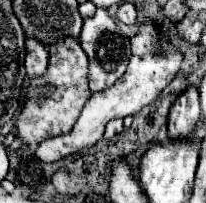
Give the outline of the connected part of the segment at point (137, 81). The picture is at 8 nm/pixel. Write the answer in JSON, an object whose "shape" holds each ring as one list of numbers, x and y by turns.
{"shape":[[150,22,142,24,136,38,132,38,132,56,130,56,128,70,124,72,124,76,118,78,118,82,114,86,110,86,108,90,104,90,100,94,92,94,92,98,86,102,74,130,70,134,58,136,58,138,44,140,36,148,34,156,38,160,42,160,42,162,58,162,58,160,62,160,66,156,88,150,102,138,104,126,110,120,120,118,120,116,132,116,138,110,142,110,146,104,154,102,160,96,160,92,174,80,174,76,178,74,180,64,182,64,182,54,180,52,176,52,172,48,166,48,162,52,160,46,162,46,162,40,158,38,158,28,154,24,150,24]]}

